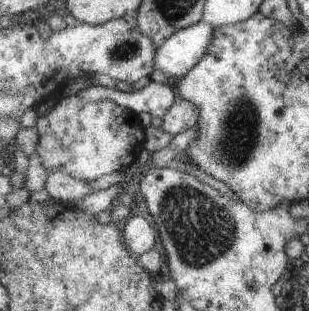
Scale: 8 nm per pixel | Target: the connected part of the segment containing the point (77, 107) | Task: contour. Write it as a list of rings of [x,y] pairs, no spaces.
[[[68,95],[56,102],[49,113],[38,118],[35,127],[39,135],[36,152],[46,172],[62,172],[75,179],[85,180],[86,183],[112,172],[127,173],[138,160],[140,152],[145,149],[145,126],[142,125],[138,113],[110,99],[85,102],[76,95]]]

